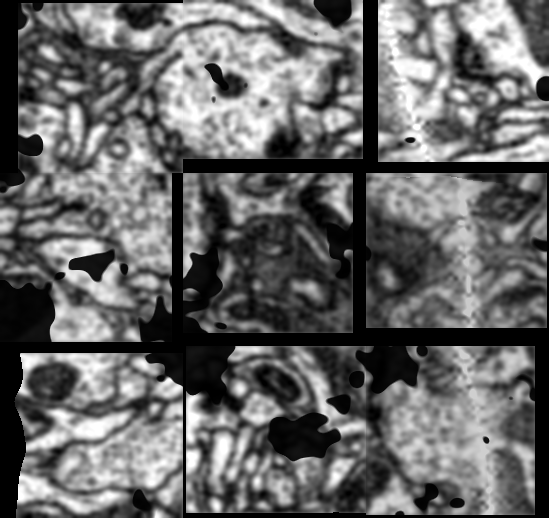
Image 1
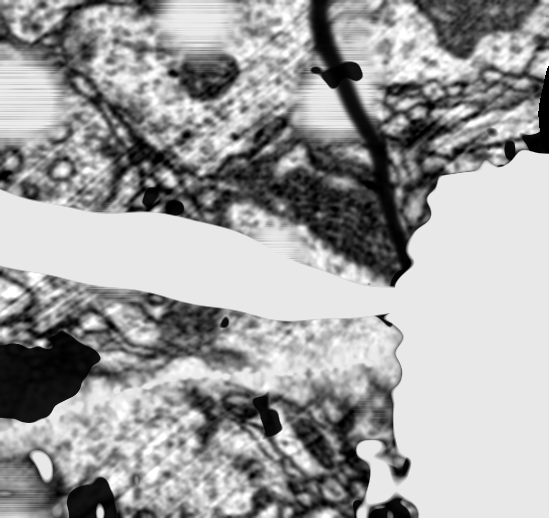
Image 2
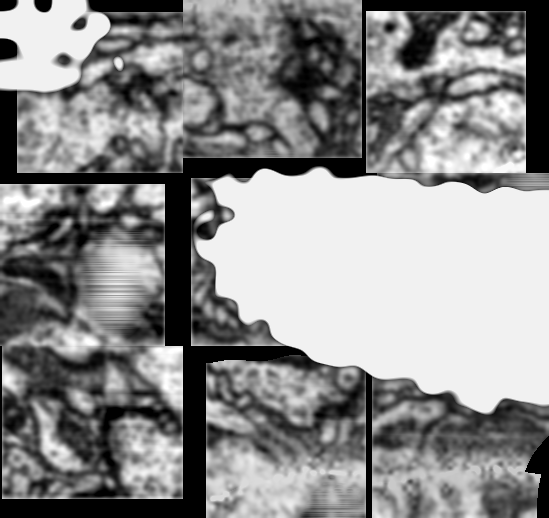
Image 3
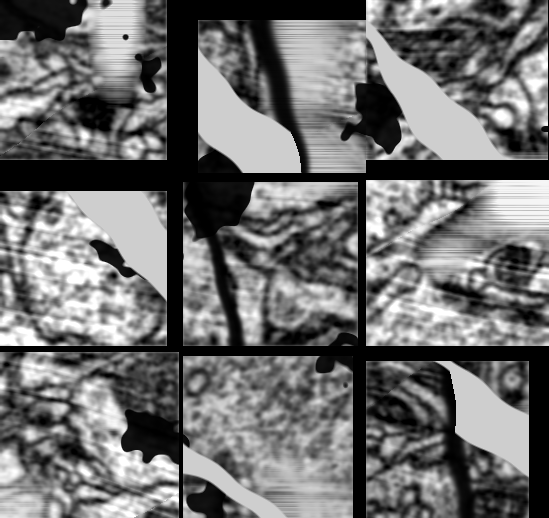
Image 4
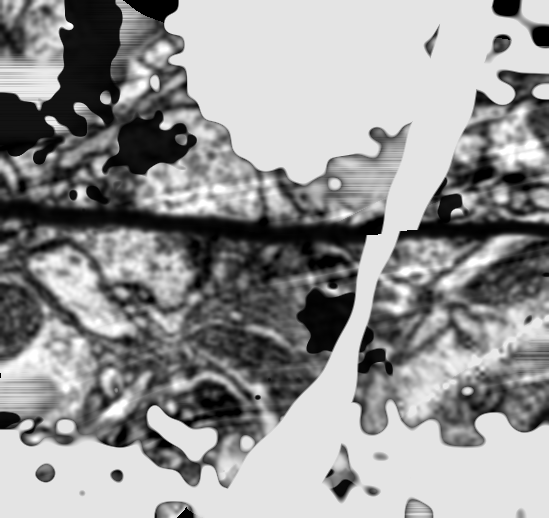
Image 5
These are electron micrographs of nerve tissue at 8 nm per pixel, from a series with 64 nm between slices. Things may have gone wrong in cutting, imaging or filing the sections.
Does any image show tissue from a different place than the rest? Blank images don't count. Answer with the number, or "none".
none

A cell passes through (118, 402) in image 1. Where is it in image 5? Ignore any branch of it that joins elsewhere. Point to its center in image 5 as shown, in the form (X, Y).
(97, 403)

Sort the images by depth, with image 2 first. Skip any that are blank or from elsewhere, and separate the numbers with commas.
2, 3, 1, 5, 4

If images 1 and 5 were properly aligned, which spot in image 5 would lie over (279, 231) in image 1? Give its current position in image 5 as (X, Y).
(263, 261)

